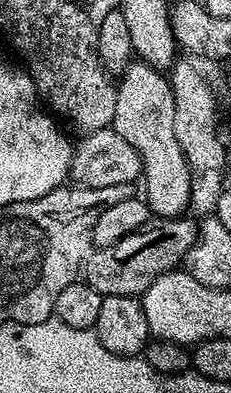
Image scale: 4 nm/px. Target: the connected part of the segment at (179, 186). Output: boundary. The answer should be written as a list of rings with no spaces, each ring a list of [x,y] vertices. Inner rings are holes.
[[[133,60],[129,62],[125,70],[122,70],[119,74],[119,79],[116,83],[117,87],[117,99],[115,100],[115,116],[113,117],[112,129],[119,136],[123,136],[123,140],[127,140],[127,144],[131,144],[137,149],[137,154],[141,157],[141,170],[143,173],[143,183],[145,182],[145,191],[143,191],[143,197],[147,205],[149,205],[150,215],[156,216],[158,219],[162,218],[179,218],[186,213],[185,210],[189,206],[189,201],[193,198],[193,177],[195,177],[194,171],[191,169],[189,161],[185,158],[183,148],[179,148],[179,140],[175,140],[175,96],[173,95],[173,89],[169,83],[168,77],[162,71],[156,70],[153,66],[147,65],[147,63],[140,60]]]

